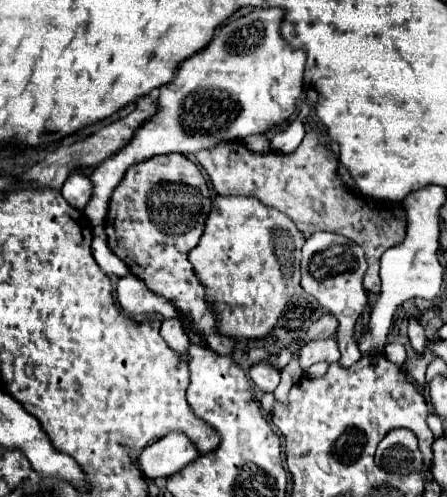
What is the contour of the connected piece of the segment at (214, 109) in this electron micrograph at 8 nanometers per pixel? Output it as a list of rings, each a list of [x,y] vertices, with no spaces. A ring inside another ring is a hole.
[[[257,8],[225,24],[205,50],[179,66],[173,82],[159,88],[157,114],[135,132],[133,140],[119,154],[107,158],[91,174],[95,190],[85,216],[93,226],[105,222],[111,192],[129,166],[159,154],[179,152],[189,156],[223,140],[243,140],[245,136],[271,130],[295,112],[297,98],[303,94],[305,52],[283,40],[283,14],[285,10],[279,8]]]

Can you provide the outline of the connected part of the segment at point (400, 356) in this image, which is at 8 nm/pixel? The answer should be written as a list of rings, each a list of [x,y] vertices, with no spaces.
[[[387,344],[385,346],[385,356],[387,360],[391,360],[393,364],[401,366],[405,362],[405,348],[401,344]]]

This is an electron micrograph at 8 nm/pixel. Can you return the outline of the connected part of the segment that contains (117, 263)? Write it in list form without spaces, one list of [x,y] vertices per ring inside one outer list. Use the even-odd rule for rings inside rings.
[[[97,226],[93,230],[93,244],[91,244],[91,252],[93,252],[93,258],[95,262],[99,264],[99,268],[109,274],[109,276],[125,276],[129,272],[129,268],[125,266],[125,262],[121,258],[117,258],[109,246],[107,246],[107,236],[105,236],[105,230],[103,226]]]

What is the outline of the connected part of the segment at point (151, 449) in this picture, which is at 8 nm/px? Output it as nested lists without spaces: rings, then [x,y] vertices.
[[[171,432],[141,452],[139,466],[149,478],[167,478],[191,464],[197,456],[197,446],[183,432]]]

